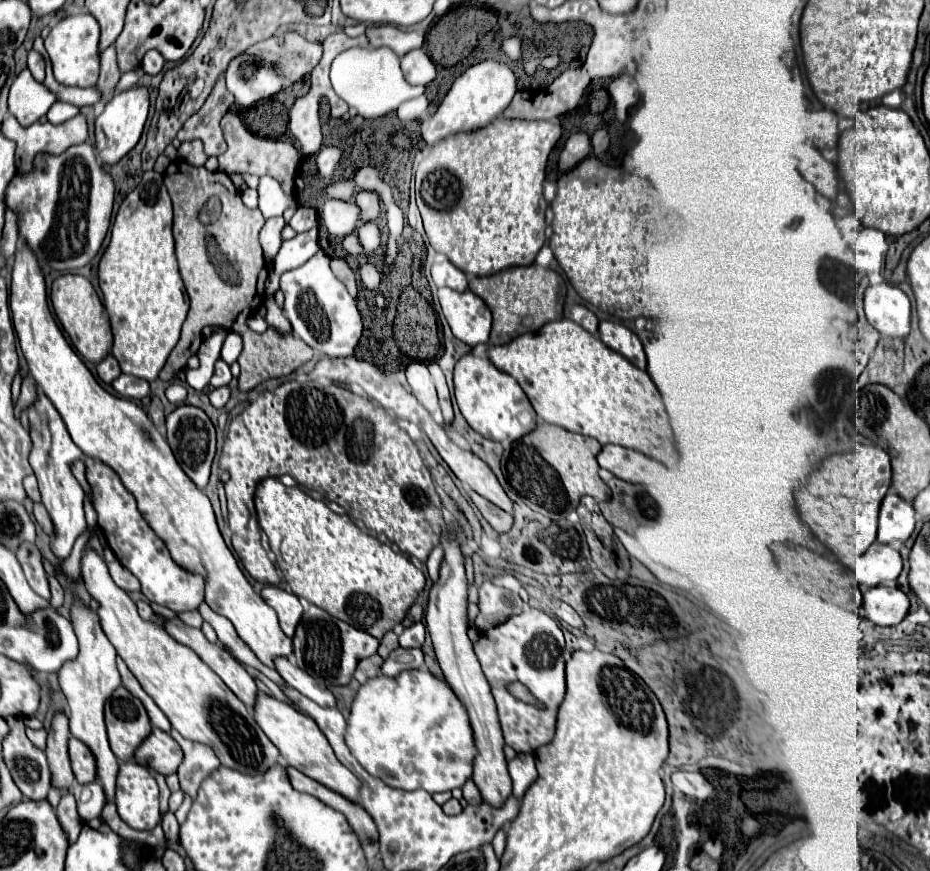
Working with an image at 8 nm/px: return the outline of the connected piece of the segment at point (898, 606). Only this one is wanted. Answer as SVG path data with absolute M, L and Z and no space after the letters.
M873 587L865 593L867 619L881 627L893 627L901 623L909 611L909 597L899 587Z

